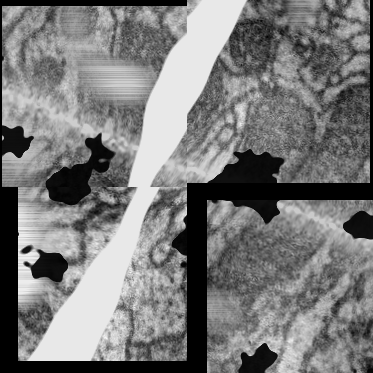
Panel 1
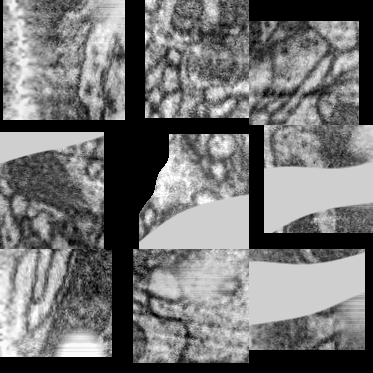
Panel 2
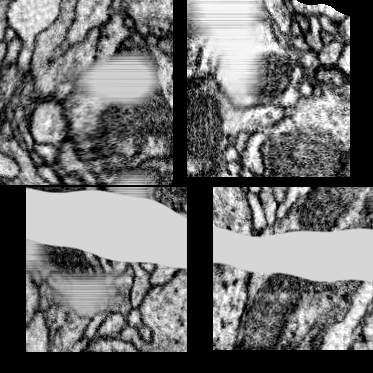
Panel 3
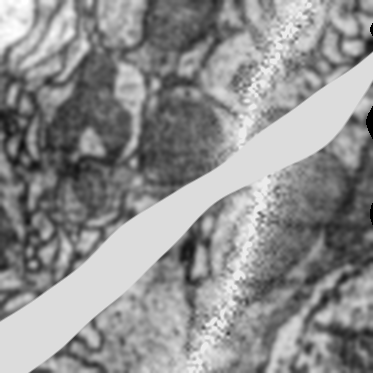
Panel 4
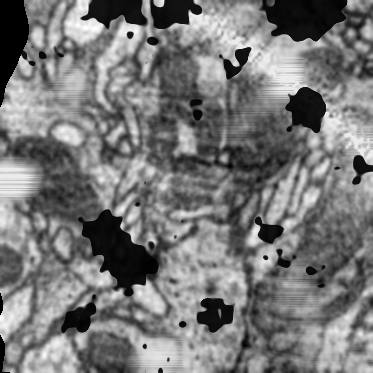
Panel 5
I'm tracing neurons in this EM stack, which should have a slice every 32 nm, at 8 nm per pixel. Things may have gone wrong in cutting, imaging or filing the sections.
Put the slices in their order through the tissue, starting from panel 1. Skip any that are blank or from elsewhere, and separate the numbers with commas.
1, 2, 5, 4, 3

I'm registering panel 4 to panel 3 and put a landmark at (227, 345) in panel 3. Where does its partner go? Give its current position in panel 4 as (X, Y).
(178, 346)

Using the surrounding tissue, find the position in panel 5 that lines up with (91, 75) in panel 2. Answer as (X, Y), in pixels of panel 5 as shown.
(329, 361)

